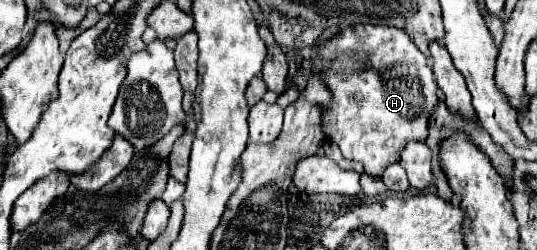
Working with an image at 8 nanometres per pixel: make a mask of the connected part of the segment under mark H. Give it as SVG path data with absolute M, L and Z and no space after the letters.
M356 25L346 27L332 41L322 43L312 49L314 69L310 75L324 77L328 89L332 89L334 101L330 109L324 113L324 133L336 143L344 155L344 159L360 161L364 165L364 173L370 177L382 177L384 169L400 159L400 153L408 141L426 141L428 137L428 117L438 99L436 79L426 55L422 55L412 39L396 29L396 27L372 27L372 25Z

